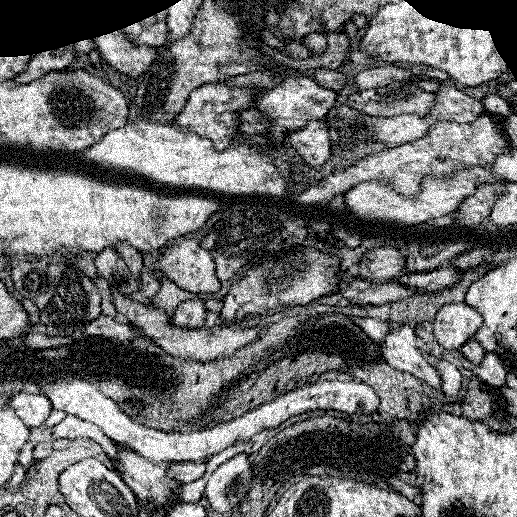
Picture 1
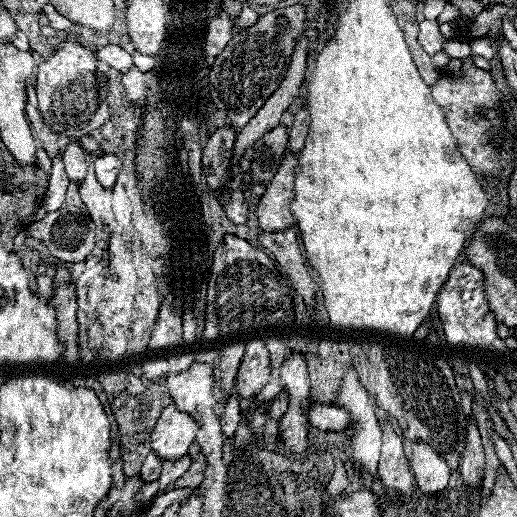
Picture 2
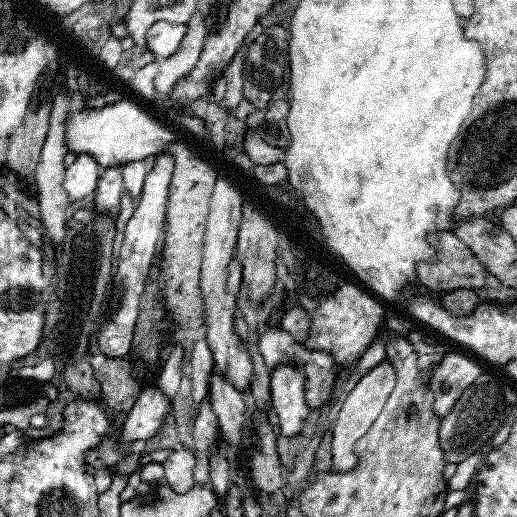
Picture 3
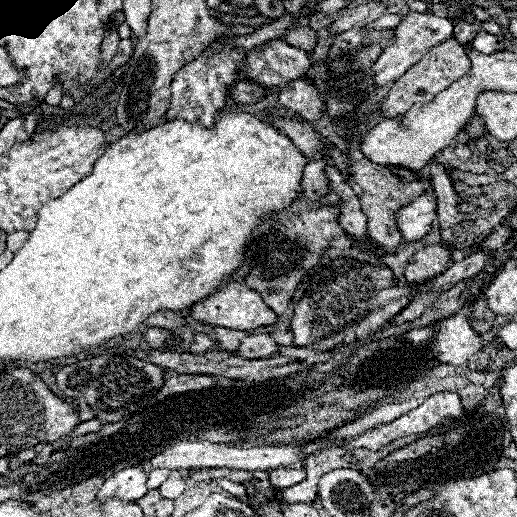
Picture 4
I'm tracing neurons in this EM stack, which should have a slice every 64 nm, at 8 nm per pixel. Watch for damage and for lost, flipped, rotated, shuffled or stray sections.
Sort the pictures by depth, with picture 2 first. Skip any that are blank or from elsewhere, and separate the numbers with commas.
2, 4, 1, 3

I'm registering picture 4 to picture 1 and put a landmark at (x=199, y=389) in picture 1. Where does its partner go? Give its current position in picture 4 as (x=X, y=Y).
(x=285, y=406)

